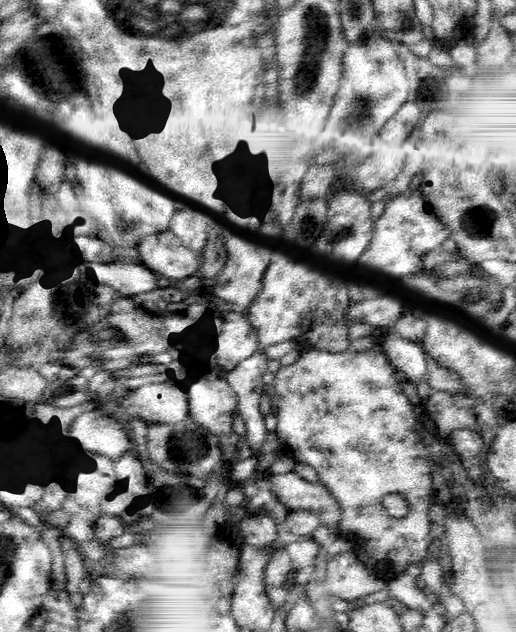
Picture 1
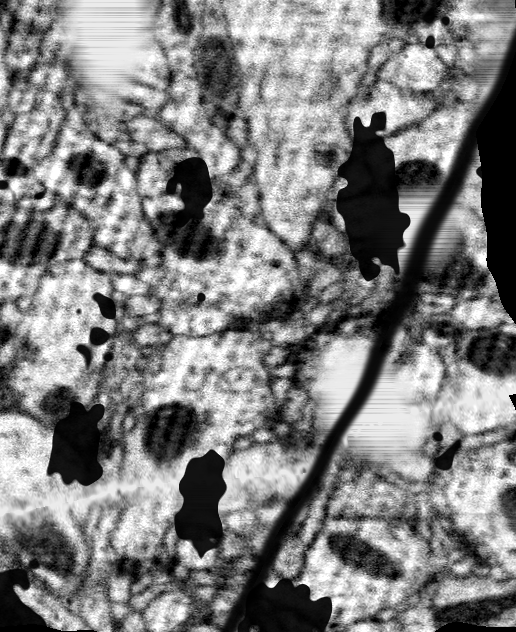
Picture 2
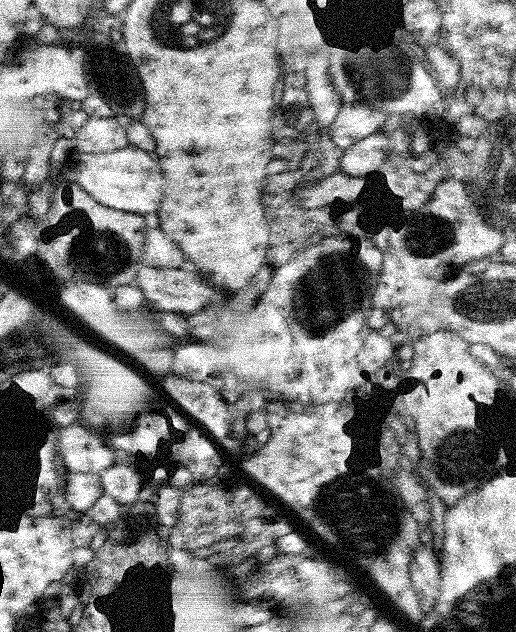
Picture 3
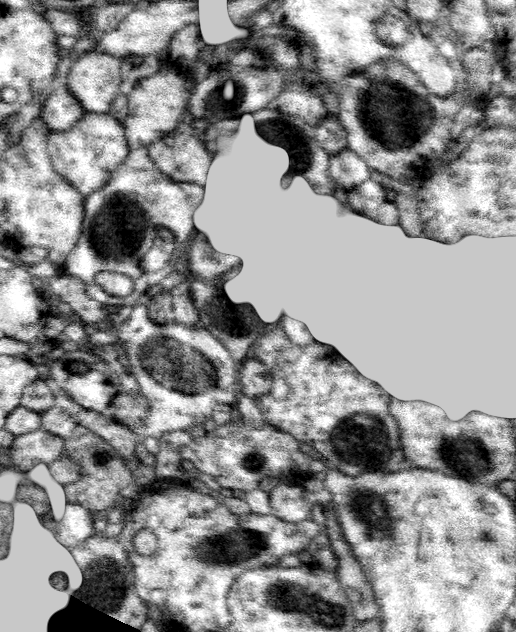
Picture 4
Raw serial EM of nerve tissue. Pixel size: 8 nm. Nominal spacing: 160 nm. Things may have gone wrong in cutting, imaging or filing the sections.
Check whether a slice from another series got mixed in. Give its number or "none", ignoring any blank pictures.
none

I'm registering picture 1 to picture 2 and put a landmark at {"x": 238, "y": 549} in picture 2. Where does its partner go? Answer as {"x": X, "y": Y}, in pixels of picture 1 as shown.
{"x": 302, "y": 572}

